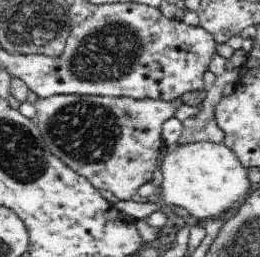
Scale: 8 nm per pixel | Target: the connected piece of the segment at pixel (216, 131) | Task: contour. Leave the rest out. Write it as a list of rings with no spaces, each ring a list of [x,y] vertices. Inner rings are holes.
[[[235,68],[232,72],[224,72],[207,87],[205,99],[200,104],[200,115],[182,121],[184,127],[182,136],[176,142],[177,147],[194,142],[222,142],[223,131],[215,124],[213,106],[221,100],[224,86],[228,82],[236,83],[239,74],[240,68]]]

